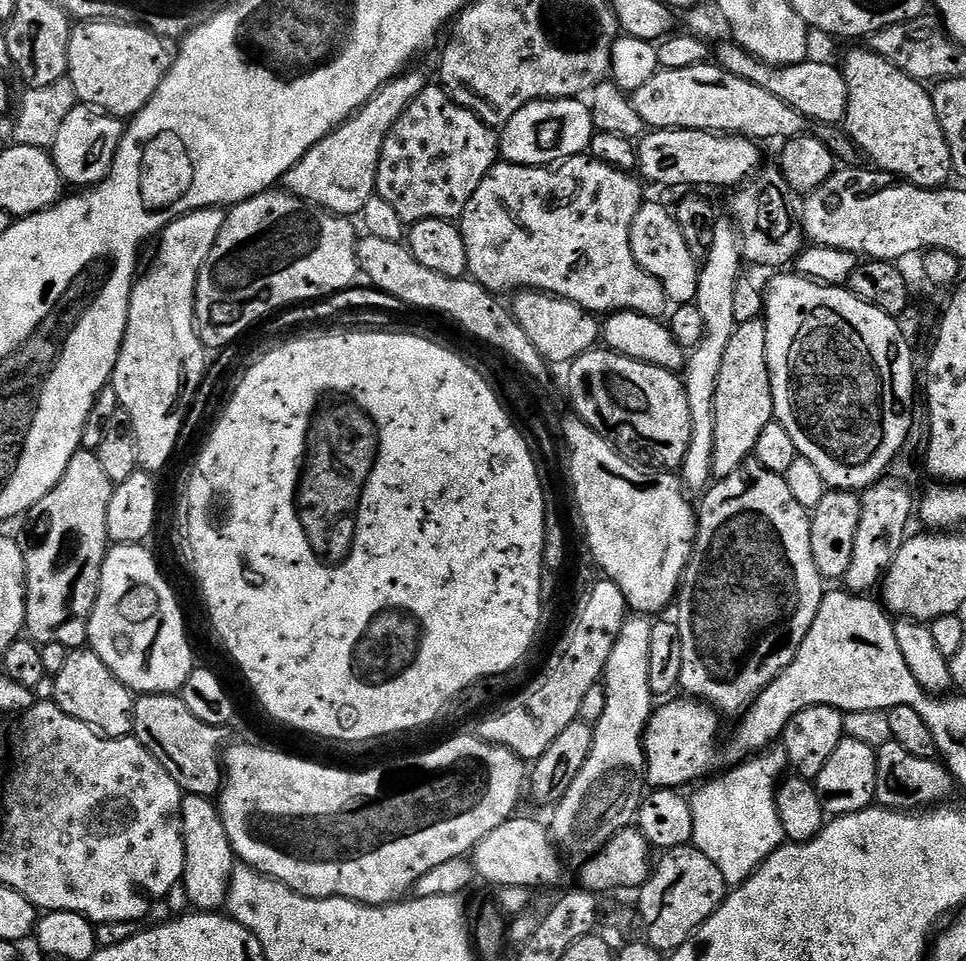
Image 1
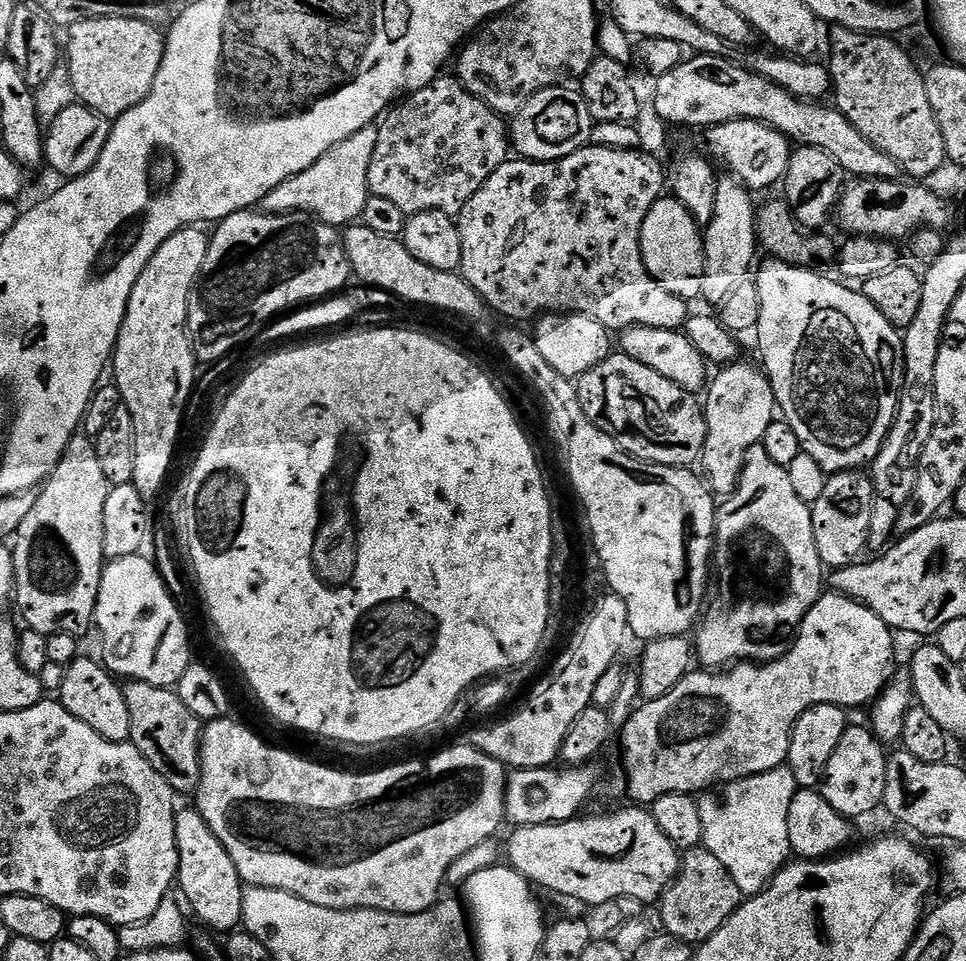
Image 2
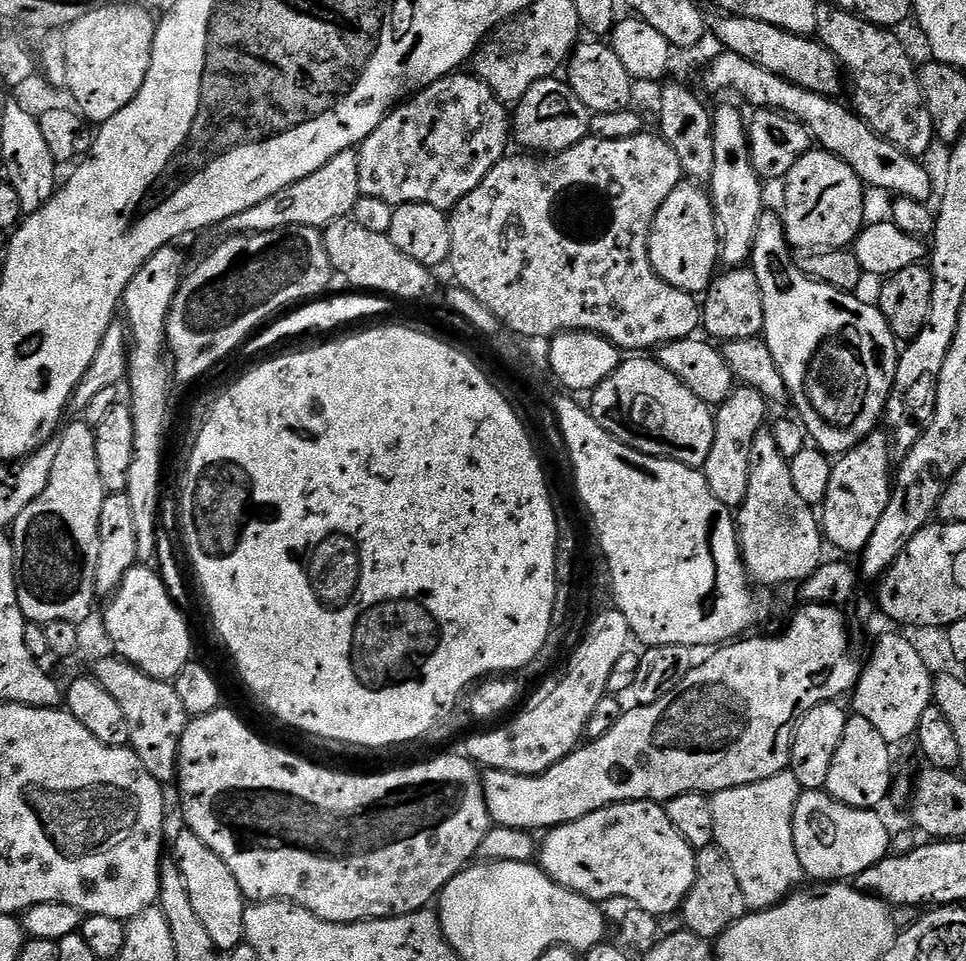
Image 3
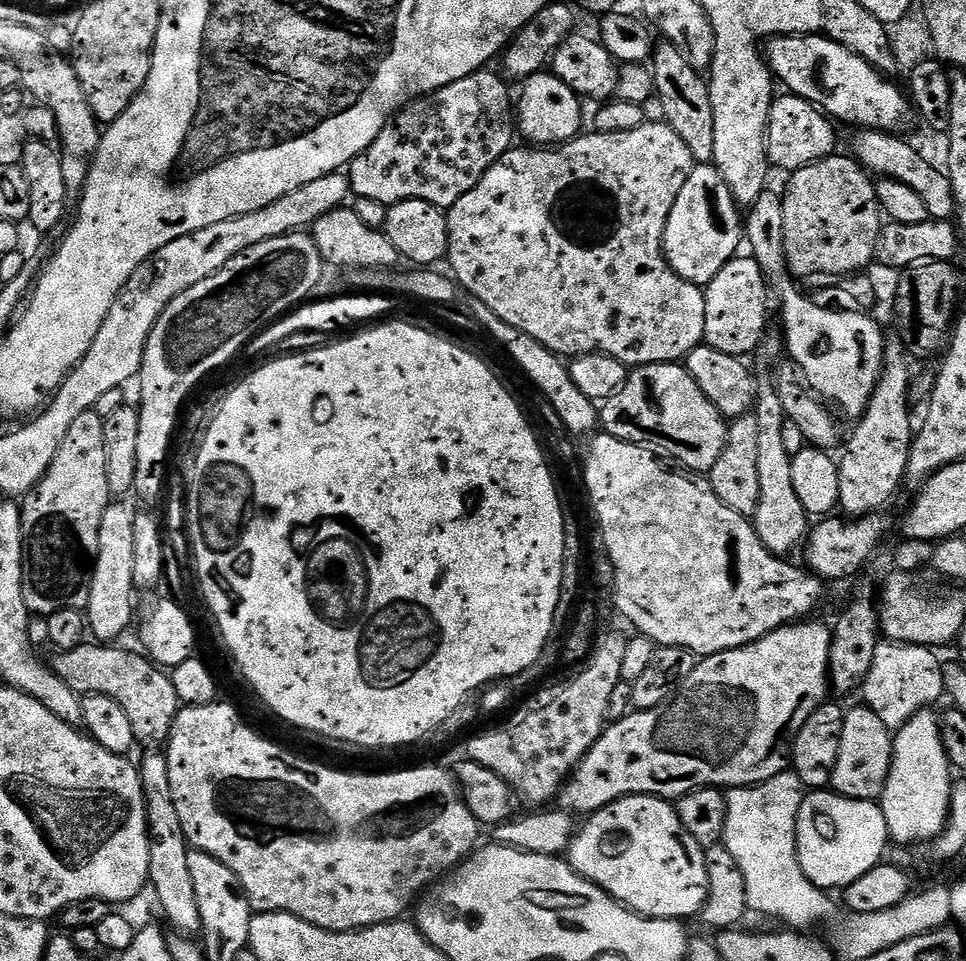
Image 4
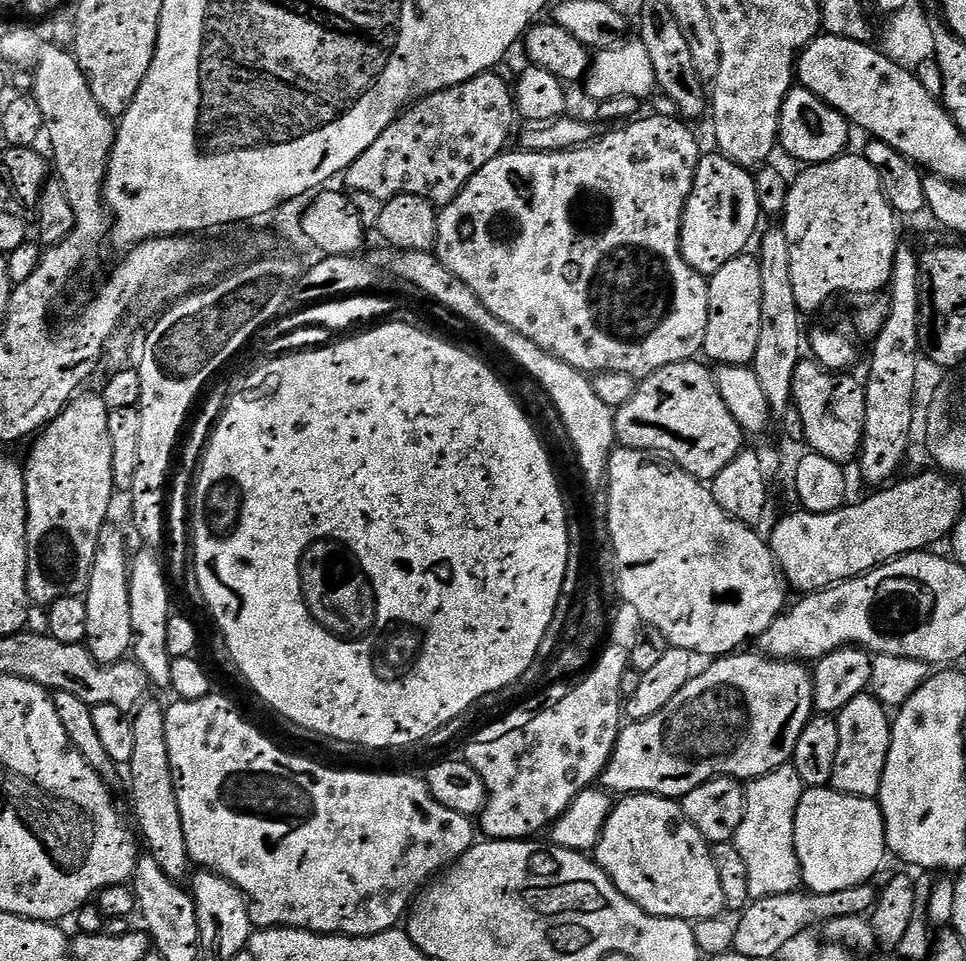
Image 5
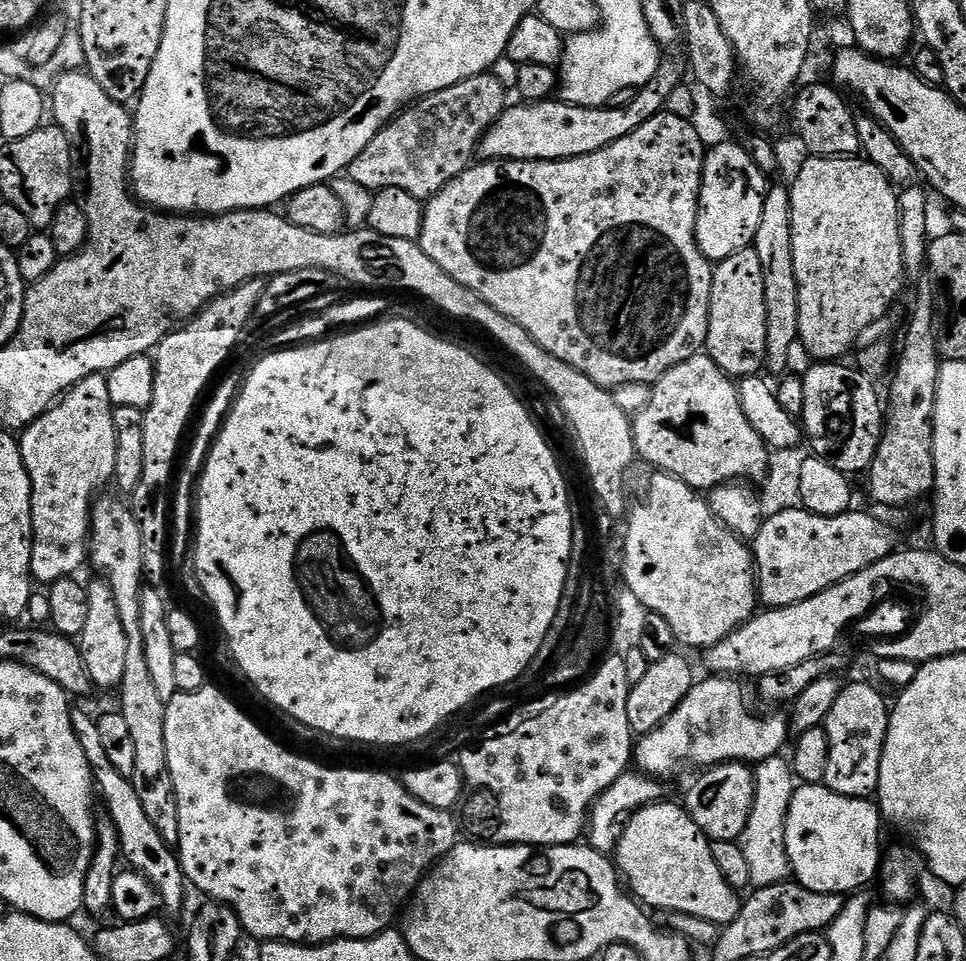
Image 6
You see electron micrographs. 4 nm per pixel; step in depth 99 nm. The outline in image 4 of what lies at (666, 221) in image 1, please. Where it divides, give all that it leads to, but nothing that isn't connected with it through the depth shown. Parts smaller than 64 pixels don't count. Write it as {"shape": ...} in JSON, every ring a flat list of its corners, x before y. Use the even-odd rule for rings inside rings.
{"shape":[[696,164,690,178,686,178,686,186,678,193,674,210,670,210,664,231,664,257,678,278,707,286,714,274,741,251,745,232,741,209,720,171,712,164]]}

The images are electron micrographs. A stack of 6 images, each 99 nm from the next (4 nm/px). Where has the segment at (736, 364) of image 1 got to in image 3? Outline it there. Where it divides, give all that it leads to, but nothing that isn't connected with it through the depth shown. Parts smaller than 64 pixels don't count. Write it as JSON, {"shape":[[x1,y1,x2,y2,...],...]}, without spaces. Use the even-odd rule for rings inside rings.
{"shape":[[736,386,715,409,714,446,710,446,710,458,706,458,702,471,710,491,714,493,714,498,718,498,718,502,722,502,722,506,733,510,740,509,746,498,746,490,750,490,750,446,754,446,754,434,758,434,758,430,765,427,769,419,768,408,770,408,769,401,765,400,762,394,758,394,758,390,747,386]]}

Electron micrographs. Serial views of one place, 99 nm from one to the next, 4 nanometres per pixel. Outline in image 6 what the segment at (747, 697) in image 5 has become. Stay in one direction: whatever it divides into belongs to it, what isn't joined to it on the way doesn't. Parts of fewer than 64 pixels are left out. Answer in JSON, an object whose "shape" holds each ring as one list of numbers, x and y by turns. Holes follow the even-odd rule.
{"shape":[[730,676,707,677,709,680,693,683,690,694,682,698,678,710,666,718,664,725,650,734,639,737,634,744,634,764,643,775,653,778,676,776,683,770,684,764,689,764,695,770,707,770,716,764,739,762,755,766,761,760,768,760,772,756,781,755,790,740,790,720,787,715,780,712,768,712,765,716,755,716,752,708,744,704,744,688,739,679]]}

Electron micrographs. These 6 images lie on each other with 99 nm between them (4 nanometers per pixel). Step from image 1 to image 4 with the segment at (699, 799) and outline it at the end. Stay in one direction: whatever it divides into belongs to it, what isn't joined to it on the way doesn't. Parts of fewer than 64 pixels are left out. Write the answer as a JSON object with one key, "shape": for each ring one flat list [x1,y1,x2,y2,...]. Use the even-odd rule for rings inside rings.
{"shape":[[791,770,778,774,761,784,752,784,748,788,729,788,726,792,726,830,723,846,730,850,734,862,738,862,738,870,742,870,742,879,746,882,746,902,753,913,769,916,772,920,781,920,781,925,792,930,812,930,815,924,828,920,836,912,836,904,825,889,814,886,806,874,802,874,802,866,798,862,796,849,796,823,798,810,802,806,806,789]]}

